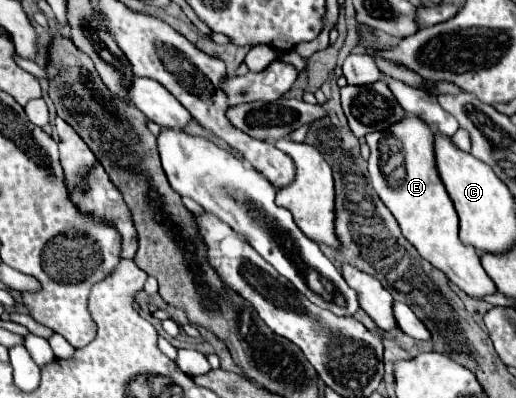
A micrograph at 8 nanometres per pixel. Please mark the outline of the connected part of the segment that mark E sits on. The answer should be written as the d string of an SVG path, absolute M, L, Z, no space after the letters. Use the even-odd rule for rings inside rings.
M405 113L405 117L391 125L389 129L365 135L367 145L371 147L369 179L375 193L395 215L405 239L411 241L419 255L431 261L433 267L441 269L469 297L483 299L487 295L497 293L497 287L485 273L479 253L469 245L463 245L457 237L459 231L457 211L437 173L433 149L435 133L437 133L435 125L421 121L421 117L413 113ZM381 161L389 161L387 167L383 167Z

